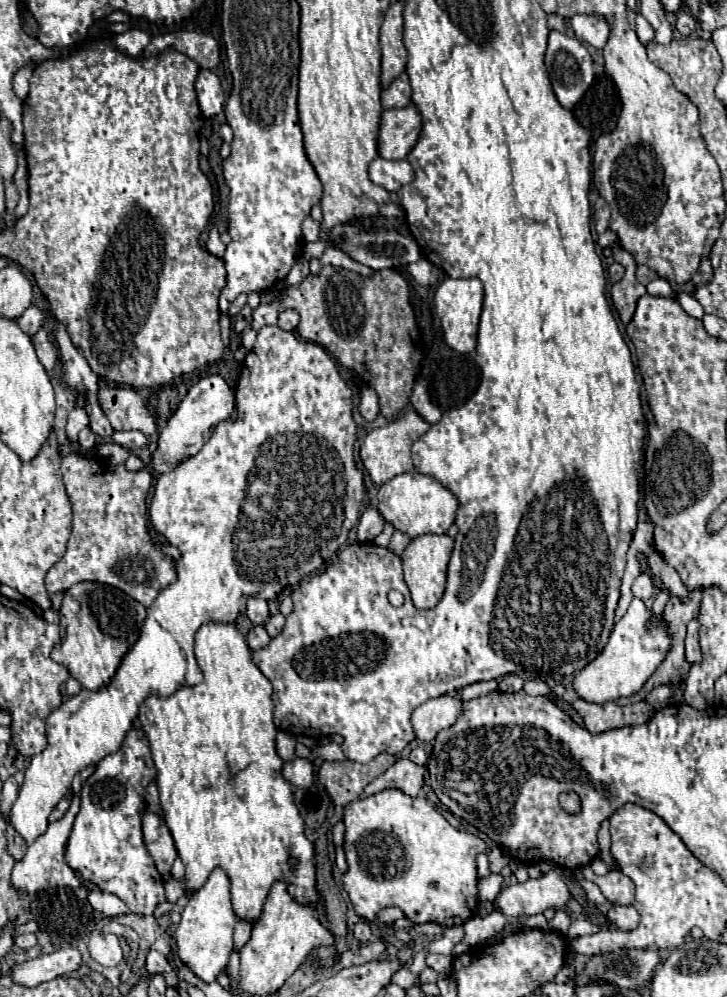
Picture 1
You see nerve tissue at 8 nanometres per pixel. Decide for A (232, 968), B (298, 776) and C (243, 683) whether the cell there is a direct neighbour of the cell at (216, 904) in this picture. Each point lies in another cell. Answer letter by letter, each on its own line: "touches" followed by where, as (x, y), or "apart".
A: touches (228, 960)
B: apart
C: touches (229, 888)

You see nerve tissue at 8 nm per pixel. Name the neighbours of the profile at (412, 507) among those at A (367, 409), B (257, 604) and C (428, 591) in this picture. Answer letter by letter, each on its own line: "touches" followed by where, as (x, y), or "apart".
A: apart
B: apart
C: touches (429, 532)

